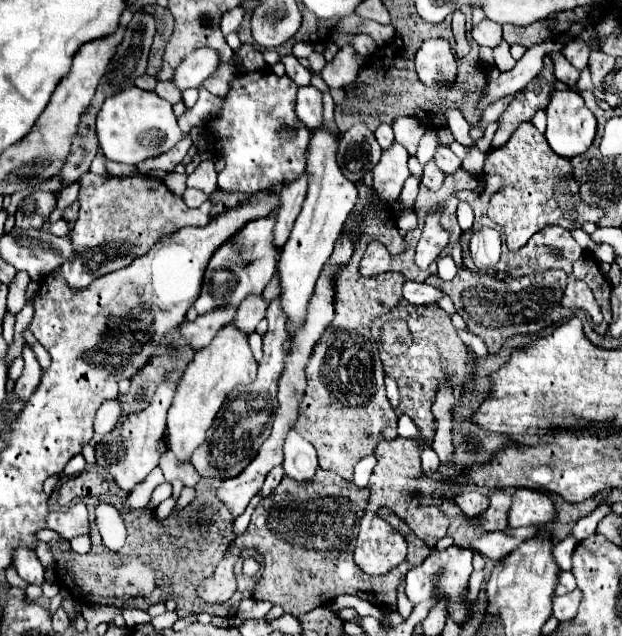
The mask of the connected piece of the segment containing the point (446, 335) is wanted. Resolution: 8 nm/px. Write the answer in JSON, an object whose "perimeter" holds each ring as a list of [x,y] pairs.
{"perimeter":[[[435,304],[429,306],[417,306],[417,318],[415,312],[409,312],[407,318],[395,316],[391,312],[393,318],[389,320],[403,320],[409,328],[411,328],[411,348],[407,348],[407,354],[403,356],[387,356],[385,350],[381,350],[381,360],[383,360],[383,368],[385,374],[395,378],[397,386],[399,386],[399,394],[401,394],[401,402],[399,408],[403,414],[407,414],[415,424],[419,424],[421,428],[431,428],[433,414],[431,414],[431,404],[435,400],[435,392],[439,388],[437,380],[449,372],[451,380],[453,380],[453,388],[463,386],[469,376],[471,376],[471,368],[473,368],[473,358],[467,354],[465,344],[461,342],[461,338],[455,332],[455,326],[451,324],[451,318],[445,310],[441,310]]]}

